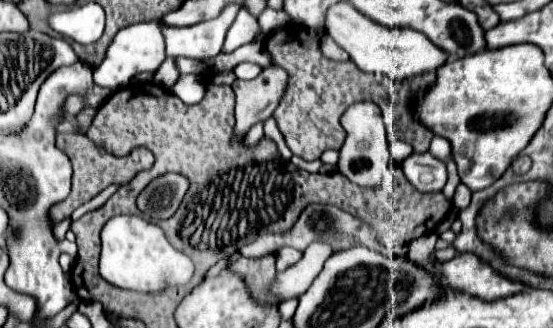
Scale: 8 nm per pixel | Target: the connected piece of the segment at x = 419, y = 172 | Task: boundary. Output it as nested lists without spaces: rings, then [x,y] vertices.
[[[412,153],[402,161],[402,171],[418,191],[440,191],[446,183],[446,165],[432,155]]]

